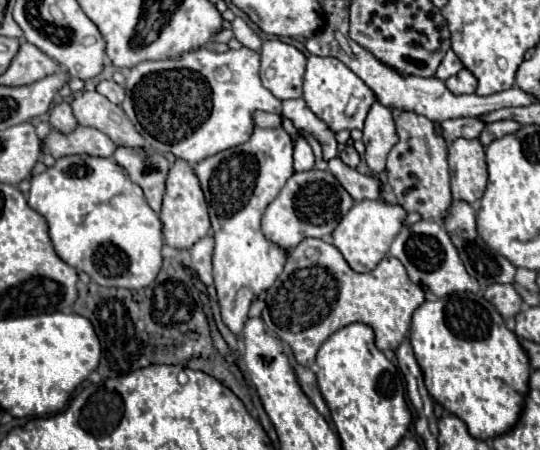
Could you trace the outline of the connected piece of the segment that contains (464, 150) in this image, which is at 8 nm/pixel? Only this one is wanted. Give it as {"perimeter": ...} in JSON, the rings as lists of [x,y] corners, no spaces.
{"perimeter":[[[456,139],[448,149],[452,199],[474,203],[484,195],[488,171],[484,161],[484,147],[478,139]]]}

